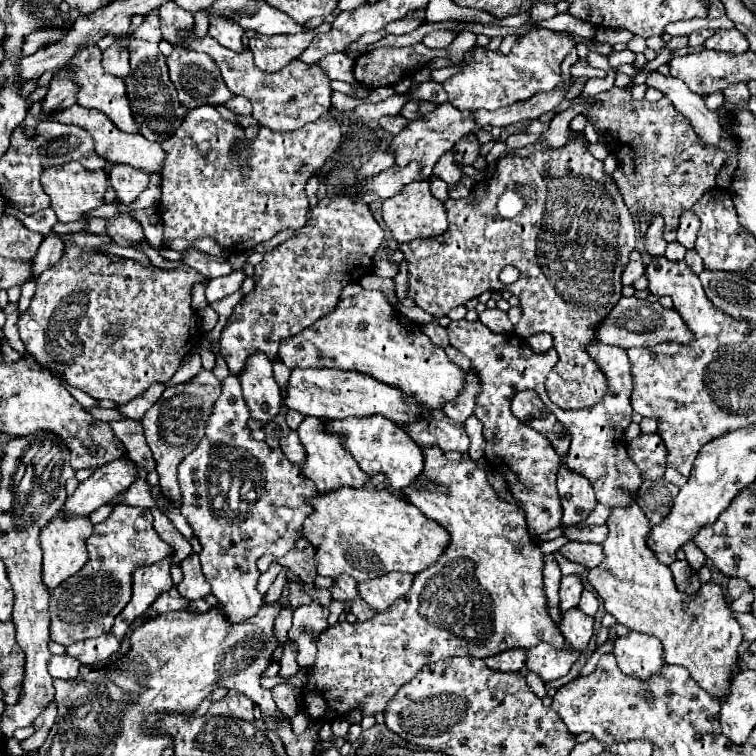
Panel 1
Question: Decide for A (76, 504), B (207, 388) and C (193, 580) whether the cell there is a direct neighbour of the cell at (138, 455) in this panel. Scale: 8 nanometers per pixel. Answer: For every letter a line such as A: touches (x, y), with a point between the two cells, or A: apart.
A: touches (131, 459)
B: touches (148, 444)
C: apart

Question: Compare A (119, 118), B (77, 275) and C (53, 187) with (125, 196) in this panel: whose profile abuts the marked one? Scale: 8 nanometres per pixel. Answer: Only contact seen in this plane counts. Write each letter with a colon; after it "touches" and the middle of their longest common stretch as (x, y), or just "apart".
A: apart
B: apart
C: touches (107, 177)

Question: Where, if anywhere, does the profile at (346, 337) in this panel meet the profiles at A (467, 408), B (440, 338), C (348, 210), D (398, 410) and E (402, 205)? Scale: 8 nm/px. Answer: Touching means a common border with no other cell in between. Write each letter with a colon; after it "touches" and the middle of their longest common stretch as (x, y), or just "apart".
A: touches (460, 394)
B: touches (430, 338)
C: touches (305, 329)
D: touches (358, 372)
E: apart

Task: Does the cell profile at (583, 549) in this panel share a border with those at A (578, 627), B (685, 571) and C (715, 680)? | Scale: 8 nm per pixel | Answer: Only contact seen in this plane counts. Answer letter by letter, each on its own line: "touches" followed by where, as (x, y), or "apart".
A: apart
B: apart
C: touches (601, 560)

